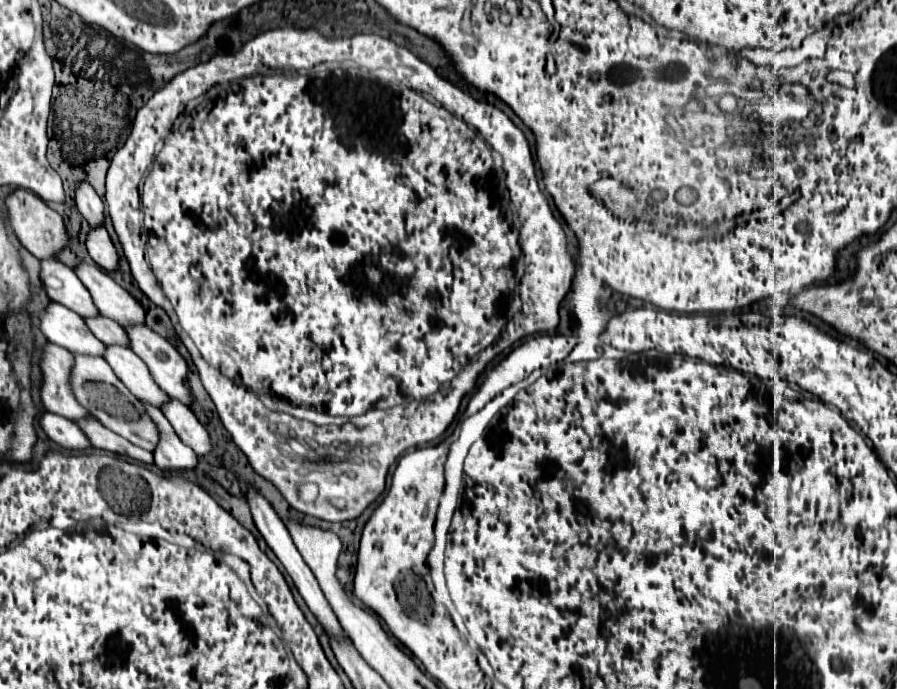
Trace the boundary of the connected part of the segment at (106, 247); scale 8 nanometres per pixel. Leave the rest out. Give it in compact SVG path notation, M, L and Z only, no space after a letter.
M103 226L99 228L93 228L89 234L87 234L87 250L89 250L89 256L93 258L93 262L103 268L105 272L115 272L119 270L119 254L117 254L117 248L115 244L111 242L107 230Z

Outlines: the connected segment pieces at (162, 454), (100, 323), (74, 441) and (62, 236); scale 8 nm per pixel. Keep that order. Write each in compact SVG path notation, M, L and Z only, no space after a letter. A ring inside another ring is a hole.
M145 404L149 416L157 422L159 426L159 434L161 440L157 444L155 450L155 466L161 472L183 472L183 470L195 470L199 458L193 454L193 450L189 450L189 446L185 446L173 426L169 424L169 420L163 416L163 412L151 404Z
M97 316L97 318L89 318L85 320L89 330L107 346L125 346L129 348L129 336L125 336L125 330L121 330L121 326L117 326L117 322L105 318L105 316Z
M45 412L45 414L41 414L39 422L41 422L43 430L47 432L47 436L67 450L79 450L81 452L81 450L93 448L89 438L85 436L85 432L81 432L81 428L67 418Z
M15 190L7 198L7 218L11 220L11 226L17 238L21 240L21 244L39 260L45 260L45 258L59 260L59 252L69 244L69 234L67 234L63 218L55 210L51 210L39 196L31 192Z

